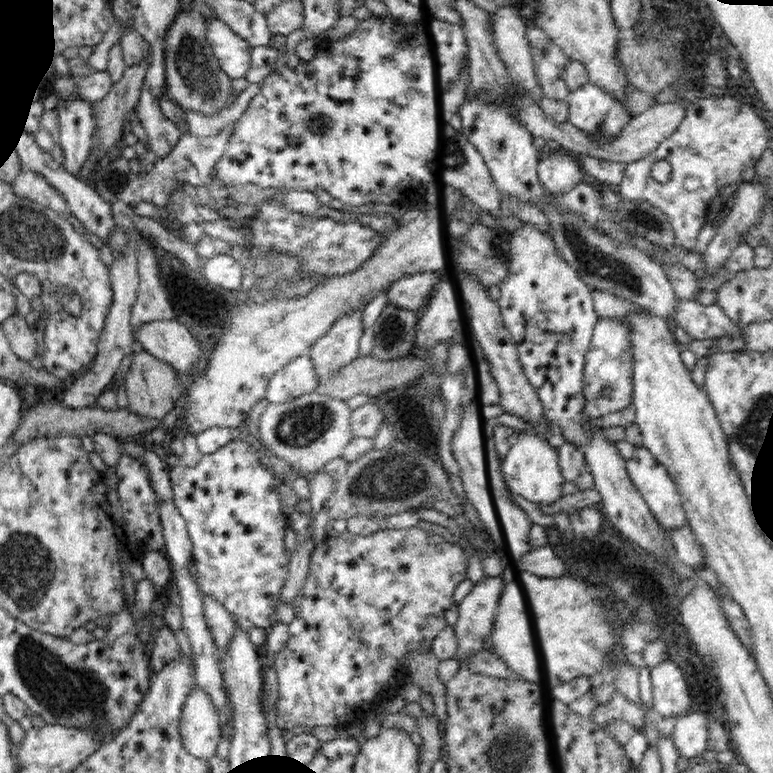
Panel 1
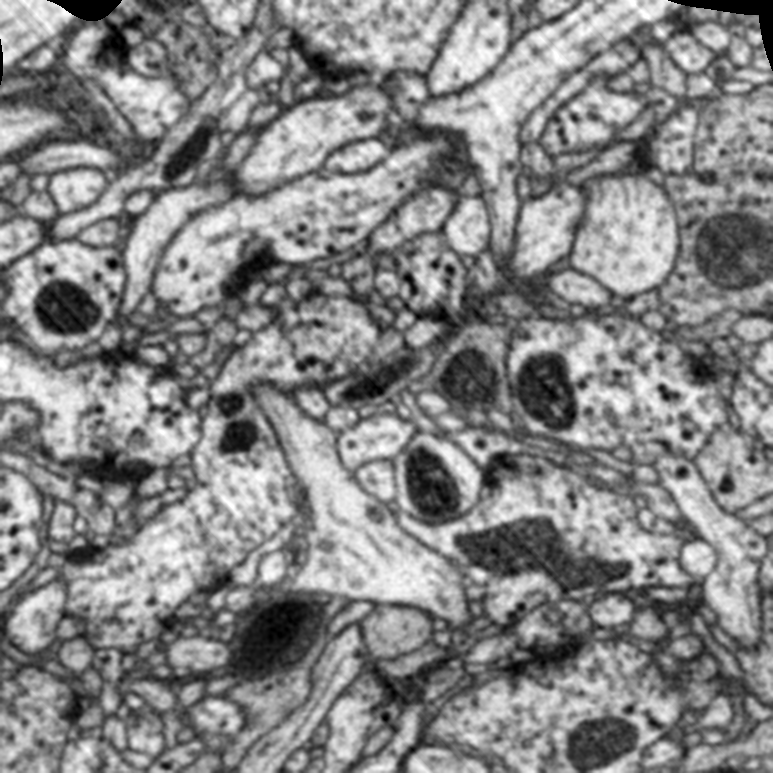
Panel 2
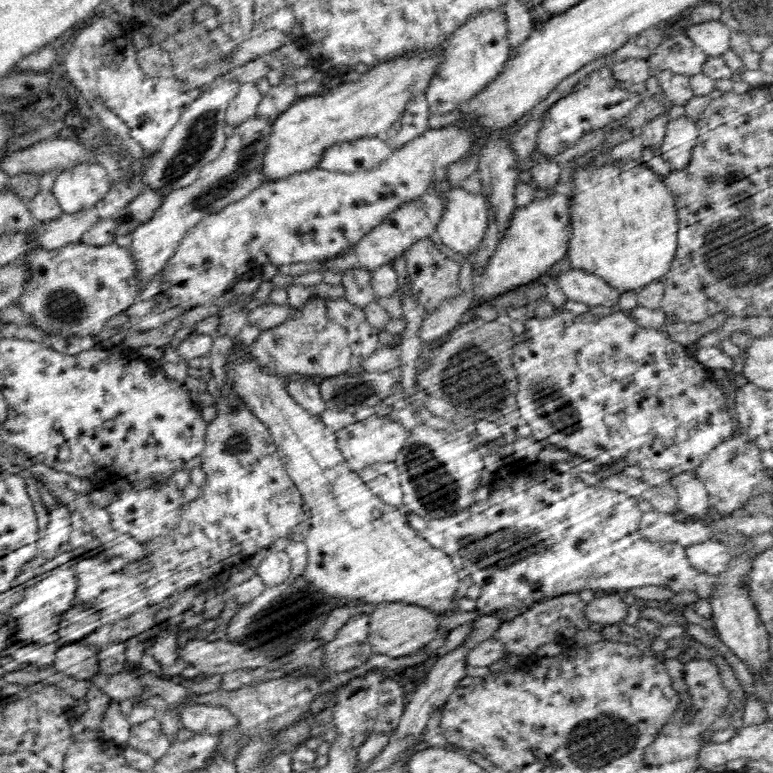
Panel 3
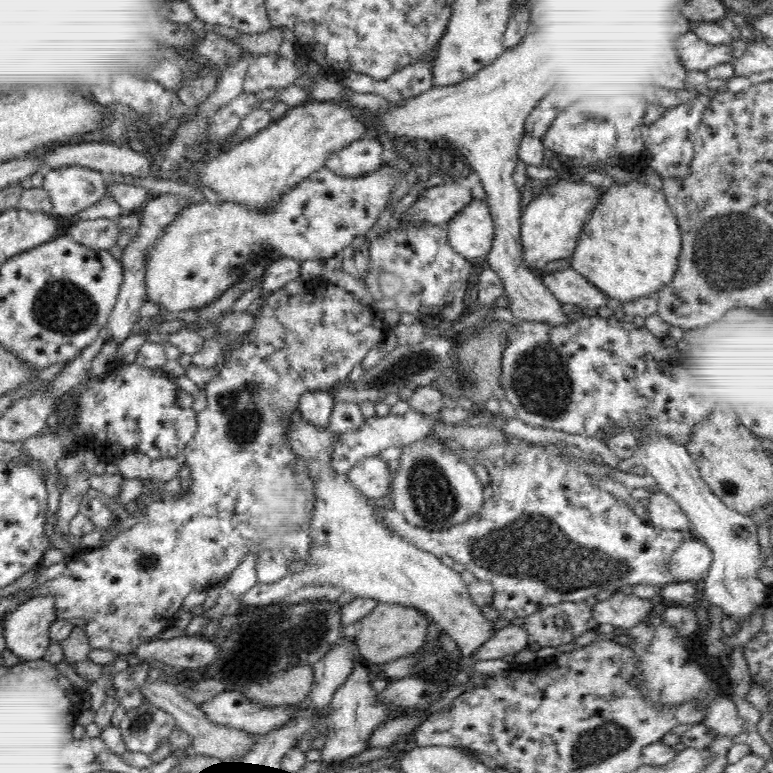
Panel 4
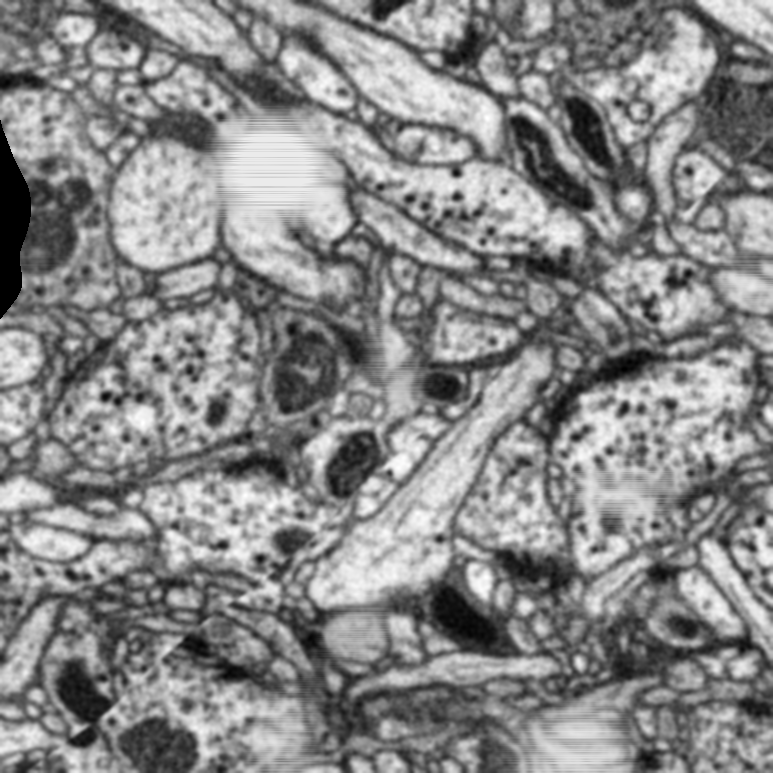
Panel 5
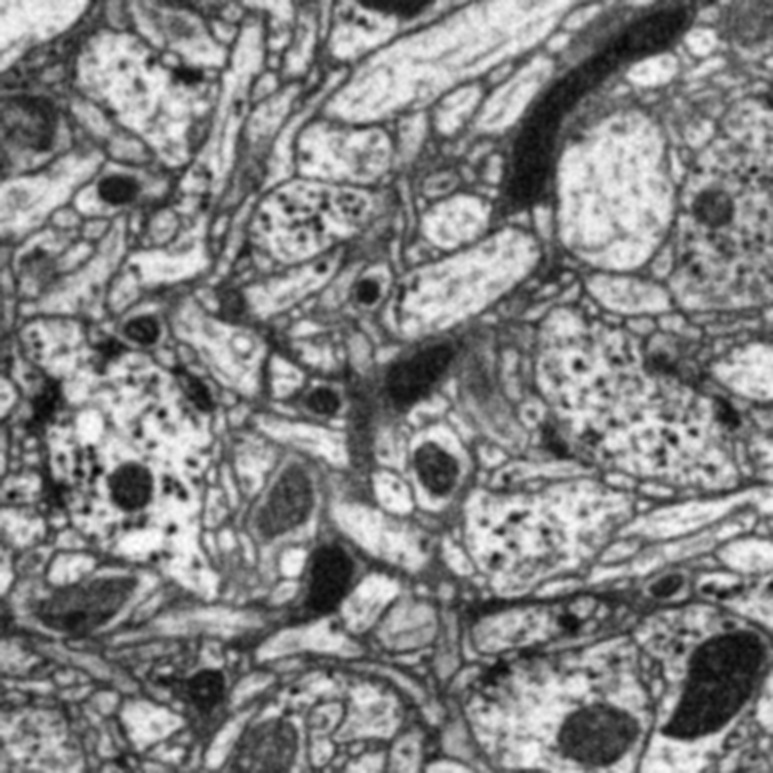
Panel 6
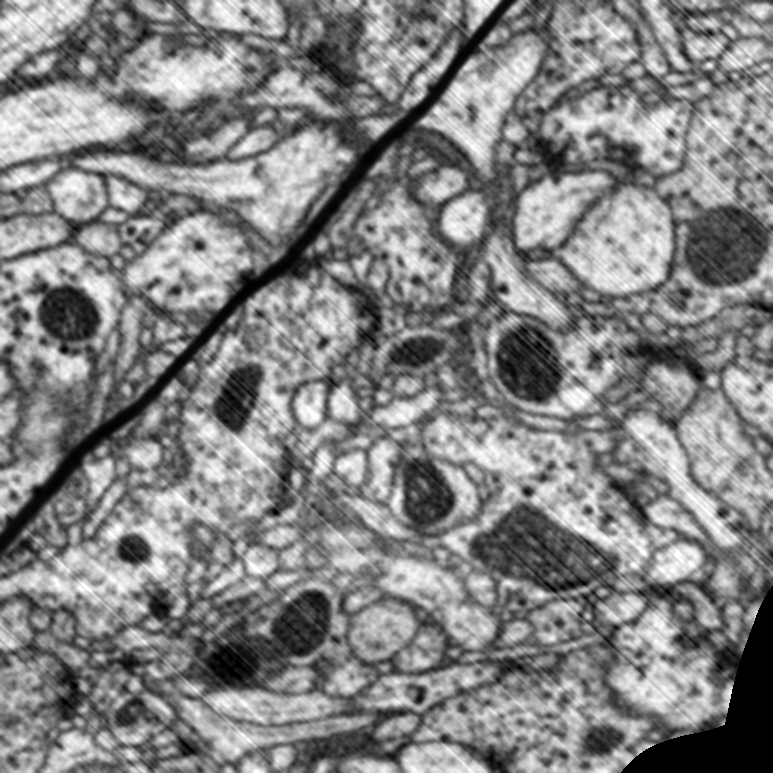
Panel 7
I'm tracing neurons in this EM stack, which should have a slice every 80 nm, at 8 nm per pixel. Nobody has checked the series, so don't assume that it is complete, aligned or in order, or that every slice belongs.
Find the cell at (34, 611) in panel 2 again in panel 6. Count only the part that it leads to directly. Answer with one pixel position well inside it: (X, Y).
(67, 569)

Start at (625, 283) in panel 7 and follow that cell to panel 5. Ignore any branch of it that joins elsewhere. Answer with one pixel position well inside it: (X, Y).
(164, 210)

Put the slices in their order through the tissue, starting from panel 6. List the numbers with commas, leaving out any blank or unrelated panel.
6, 1, 5, 3, 2, 4, 7

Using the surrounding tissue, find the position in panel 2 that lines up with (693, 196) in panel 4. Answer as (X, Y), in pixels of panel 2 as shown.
(693, 196)

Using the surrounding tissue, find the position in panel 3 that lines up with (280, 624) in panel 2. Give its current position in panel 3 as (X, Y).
(280, 624)

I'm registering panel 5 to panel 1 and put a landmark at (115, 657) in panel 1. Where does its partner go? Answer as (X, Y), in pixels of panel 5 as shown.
(105, 629)

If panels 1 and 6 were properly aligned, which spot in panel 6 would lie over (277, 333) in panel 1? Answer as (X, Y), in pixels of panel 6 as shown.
(344, 508)

